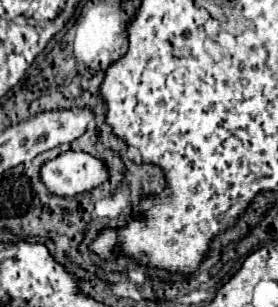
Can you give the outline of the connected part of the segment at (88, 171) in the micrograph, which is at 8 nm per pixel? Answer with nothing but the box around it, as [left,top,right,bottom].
[40,151,108,195]

